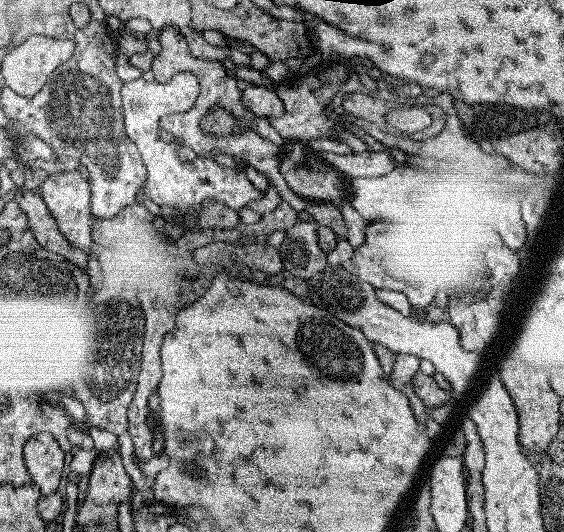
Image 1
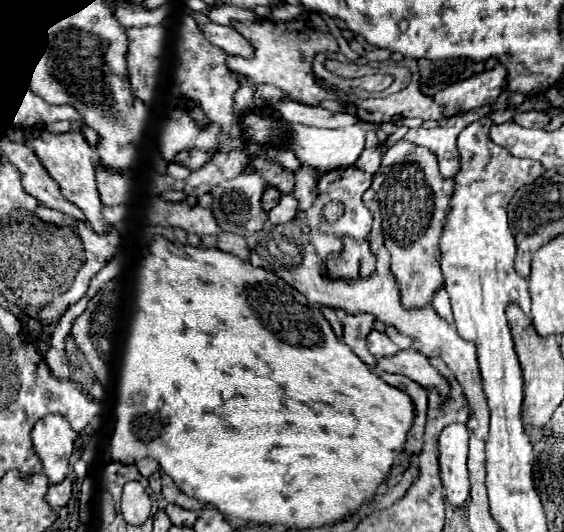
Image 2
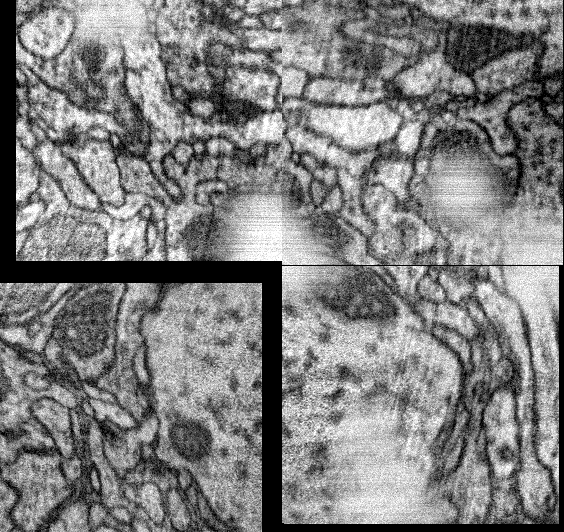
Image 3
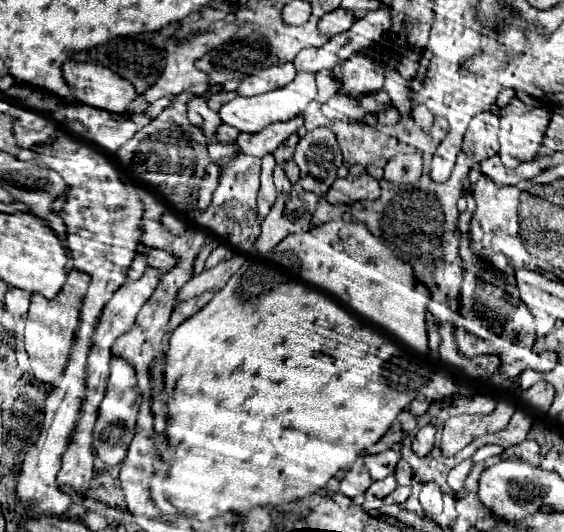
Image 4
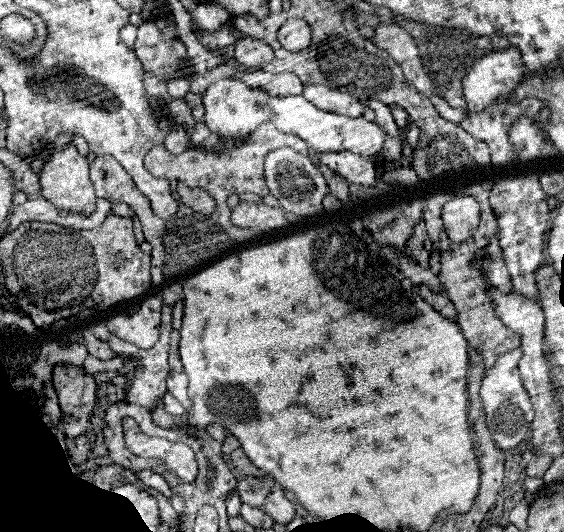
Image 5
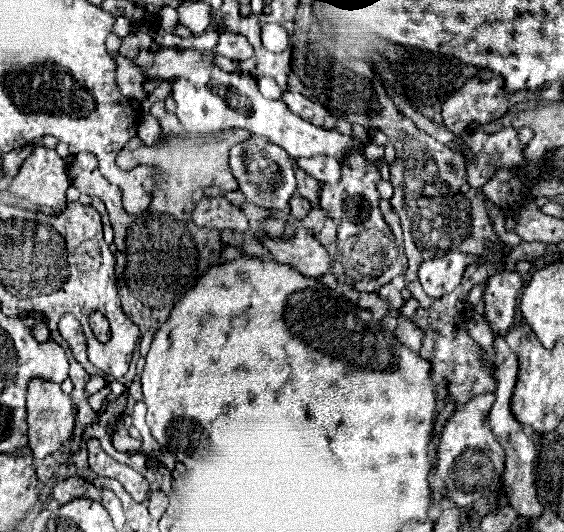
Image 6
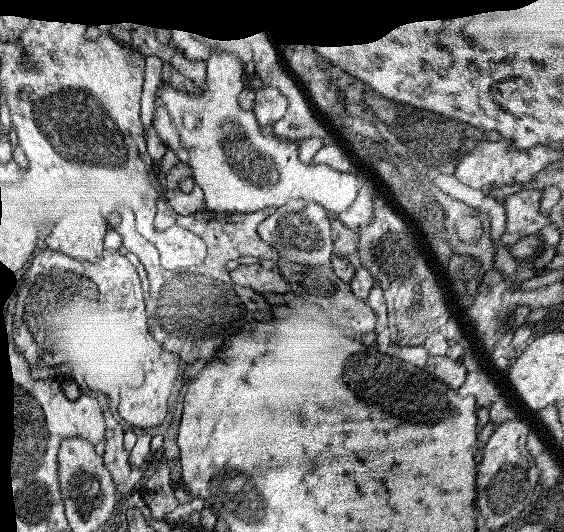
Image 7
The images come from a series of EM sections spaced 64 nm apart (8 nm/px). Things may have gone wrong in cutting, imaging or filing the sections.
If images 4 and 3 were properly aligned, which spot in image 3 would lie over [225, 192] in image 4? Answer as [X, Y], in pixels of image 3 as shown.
[402, 207]

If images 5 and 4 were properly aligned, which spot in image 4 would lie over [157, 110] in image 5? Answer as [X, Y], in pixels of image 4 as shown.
[427, 69]

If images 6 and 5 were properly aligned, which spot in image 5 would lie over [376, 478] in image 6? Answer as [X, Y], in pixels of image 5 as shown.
[433, 427]

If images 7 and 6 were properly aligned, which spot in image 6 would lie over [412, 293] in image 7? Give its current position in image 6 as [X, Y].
[364, 240]

